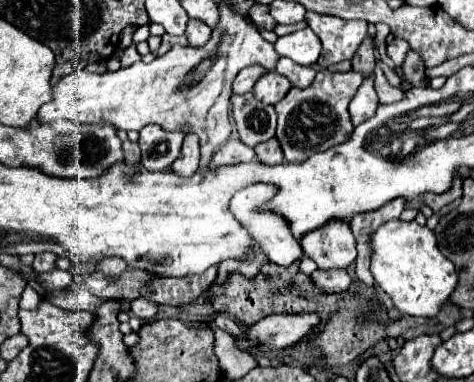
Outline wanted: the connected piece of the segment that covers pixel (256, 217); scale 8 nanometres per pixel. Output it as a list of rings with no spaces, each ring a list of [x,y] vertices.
[[[251,184],[245,190],[235,192],[229,210],[233,212],[233,216],[237,216],[237,220],[241,220],[241,224],[245,224],[245,230],[253,236],[253,244],[257,244],[273,264],[289,266],[291,262],[303,258],[303,250],[299,240],[289,232],[289,224],[285,224],[285,218],[277,216],[277,212],[263,210],[263,206],[273,200],[275,194],[277,188],[273,188],[273,184]]]

